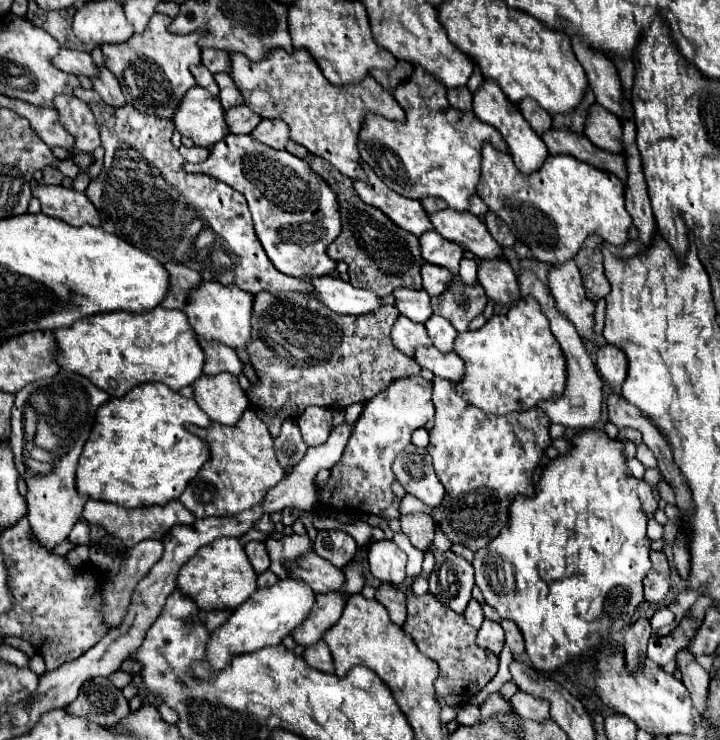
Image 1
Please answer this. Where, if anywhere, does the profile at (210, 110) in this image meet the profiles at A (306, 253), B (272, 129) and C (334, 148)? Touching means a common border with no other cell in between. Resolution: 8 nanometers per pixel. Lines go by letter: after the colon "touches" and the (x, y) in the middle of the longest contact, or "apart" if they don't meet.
A: touches (219, 140)
B: apart
C: apart

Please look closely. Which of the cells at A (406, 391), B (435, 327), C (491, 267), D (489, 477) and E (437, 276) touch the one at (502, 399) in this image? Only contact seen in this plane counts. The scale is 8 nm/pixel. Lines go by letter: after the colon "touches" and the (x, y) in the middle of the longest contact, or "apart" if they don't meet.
A: apart
B: touches (454, 341)
C: touches (516, 301)
D: touches (489, 411)
E: apart

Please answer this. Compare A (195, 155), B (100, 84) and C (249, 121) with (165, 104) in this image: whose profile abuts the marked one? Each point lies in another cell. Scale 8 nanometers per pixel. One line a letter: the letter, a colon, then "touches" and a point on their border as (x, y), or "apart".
A: apart
B: touches (119, 82)
C: apart

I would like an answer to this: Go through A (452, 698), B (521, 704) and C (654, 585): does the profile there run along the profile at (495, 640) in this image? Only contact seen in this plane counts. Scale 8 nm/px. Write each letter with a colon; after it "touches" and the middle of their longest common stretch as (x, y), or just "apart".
A: touches (483, 647)
B: apart
C: apart

